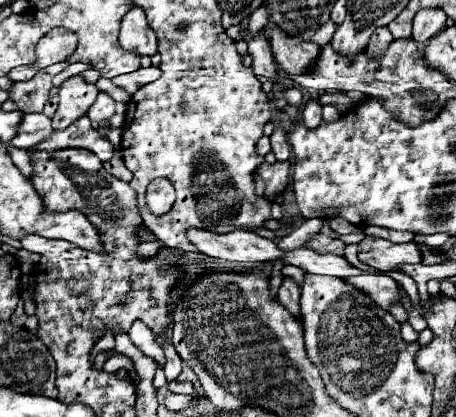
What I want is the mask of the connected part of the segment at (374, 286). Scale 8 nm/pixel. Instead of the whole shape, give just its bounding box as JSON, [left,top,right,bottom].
[345,273,401,309]

